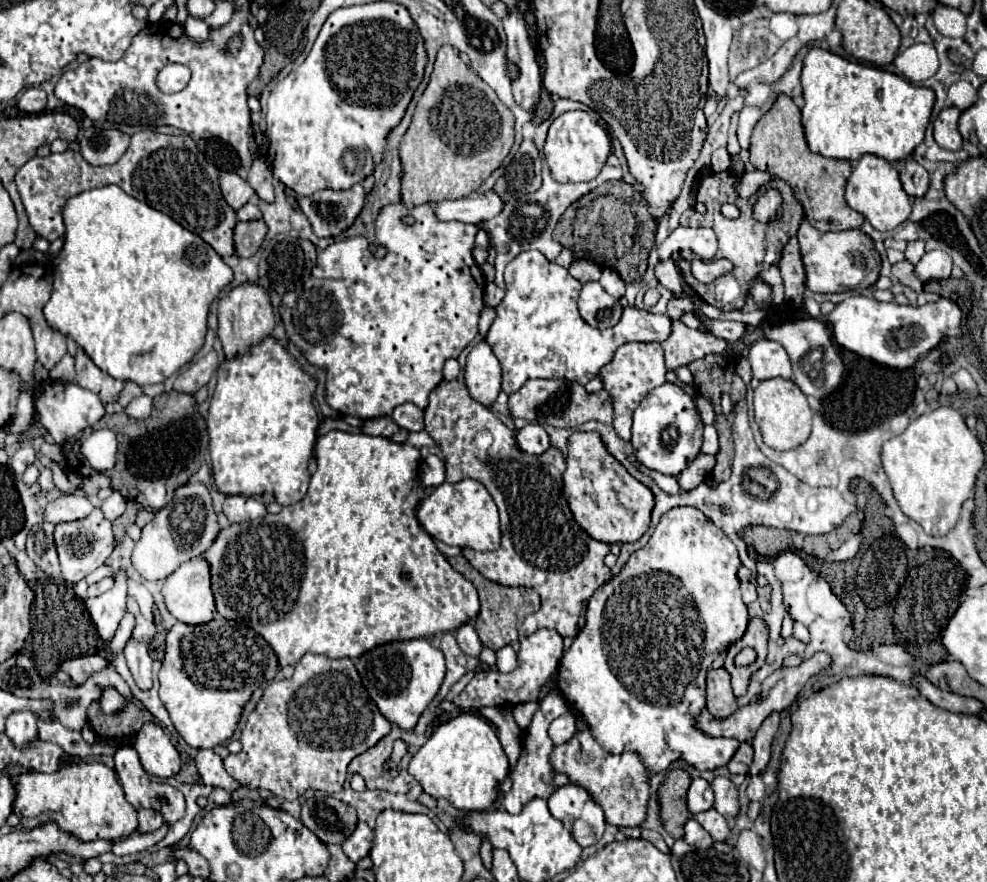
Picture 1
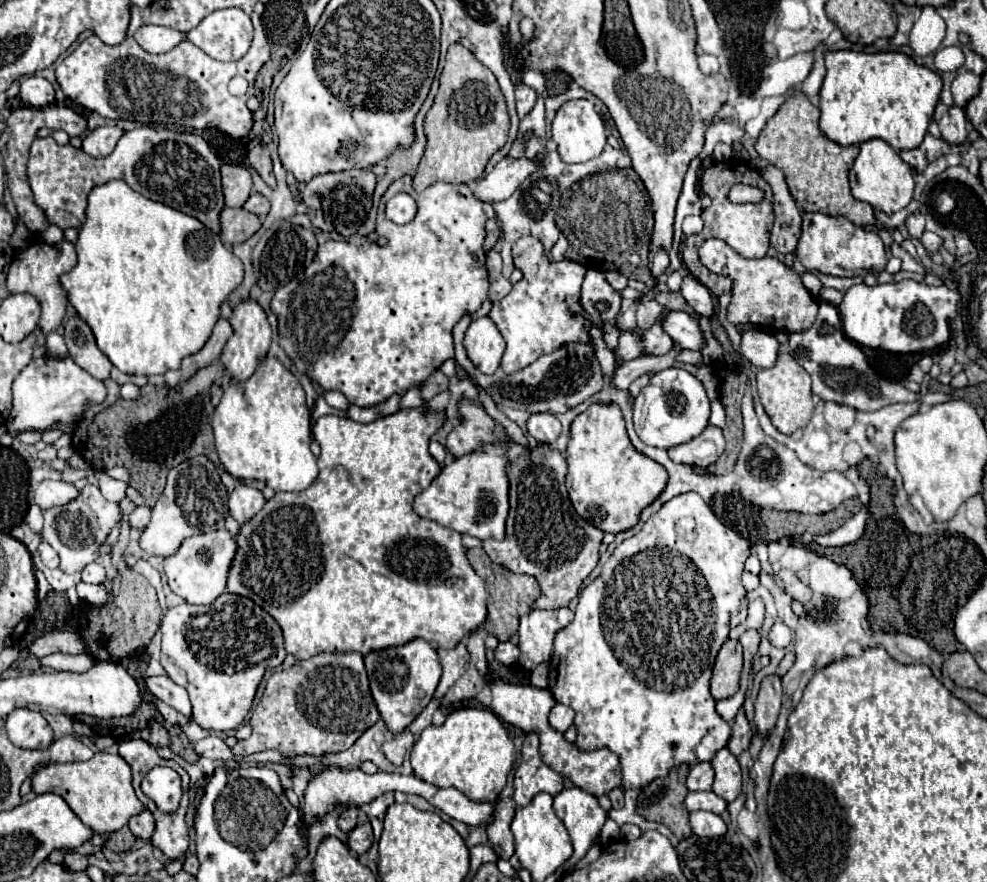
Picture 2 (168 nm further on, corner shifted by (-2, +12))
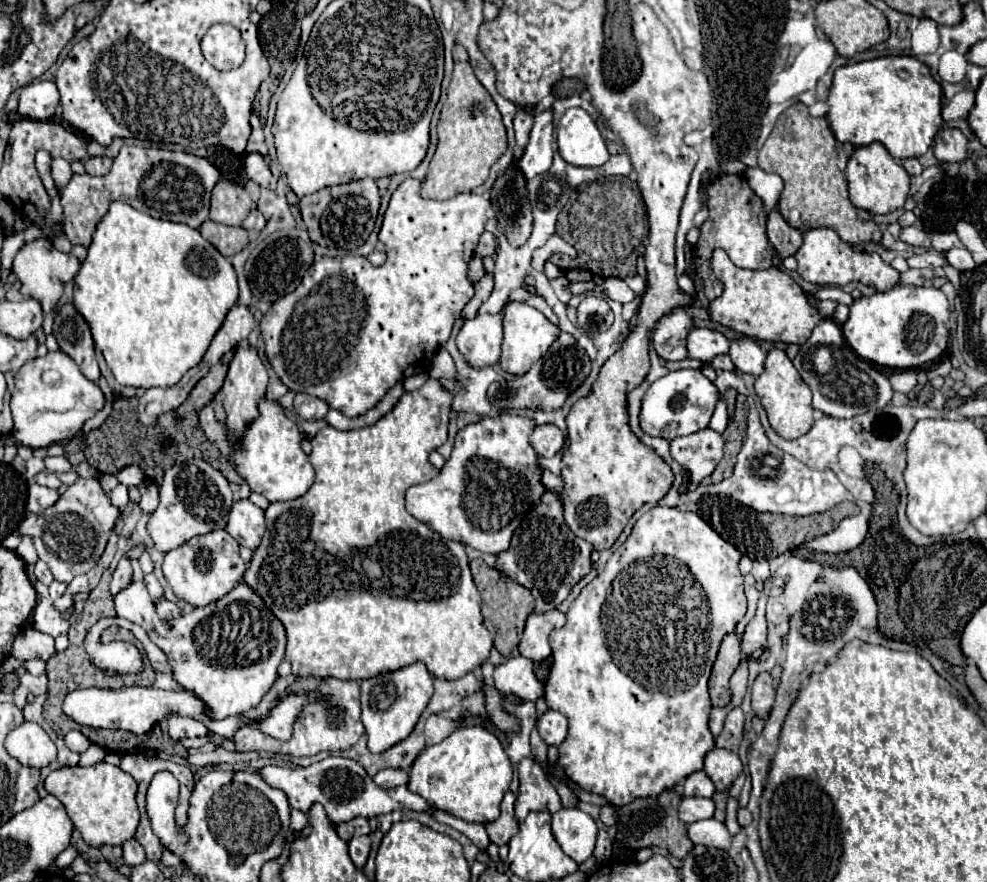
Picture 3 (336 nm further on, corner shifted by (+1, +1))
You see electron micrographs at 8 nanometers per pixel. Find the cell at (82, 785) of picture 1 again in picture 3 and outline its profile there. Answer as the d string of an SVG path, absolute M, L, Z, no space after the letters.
M99 762L89 768L81 766L67 766L53 770L43 782L43 788L61 800L67 808L67 814L75 828L81 832L83 840L89 846L103 846L103 844L123 844L125 840L135 836L139 826L139 810L135 802L137 784L133 776L123 772L119 766Z

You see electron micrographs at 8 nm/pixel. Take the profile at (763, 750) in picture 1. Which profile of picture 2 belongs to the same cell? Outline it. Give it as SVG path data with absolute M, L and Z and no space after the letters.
M768 675L762 679L758 697L754 701L754 723L760 733L770 733L770 729L776 725L778 713L780 713L780 701L782 701L782 685L778 675Z

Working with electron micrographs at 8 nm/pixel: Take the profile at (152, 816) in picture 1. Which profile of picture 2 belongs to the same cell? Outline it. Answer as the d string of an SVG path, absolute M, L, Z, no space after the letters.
M144 809L140 815L134 815L128 821L128 827L134 833L134 837L138 837L138 839L150 839L150 835L154 831L154 817L152 817L152 813L148 809Z

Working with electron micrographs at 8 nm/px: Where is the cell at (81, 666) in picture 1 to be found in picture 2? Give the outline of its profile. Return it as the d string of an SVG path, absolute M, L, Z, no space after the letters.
M70 631L44 633L34 643L28 643L26 649L36 657L44 657L50 653L70 653L70 655L86 653L82 637L78 633L70 633Z

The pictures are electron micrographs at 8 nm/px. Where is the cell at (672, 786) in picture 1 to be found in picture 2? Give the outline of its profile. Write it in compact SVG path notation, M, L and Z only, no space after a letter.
M680 765L672 769L666 777L654 779L648 787L644 787L638 795L636 811L640 817L656 823L664 823L678 839L686 839L692 835L688 823L688 809L684 805L688 765Z

